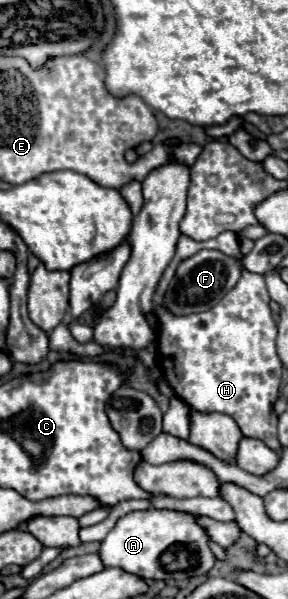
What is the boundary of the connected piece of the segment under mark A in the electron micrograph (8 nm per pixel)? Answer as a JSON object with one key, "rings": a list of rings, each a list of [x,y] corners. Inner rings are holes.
{"rings":[[[148,508],[144,512],[130,512],[128,516],[120,518],[114,526],[114,530],[108,534],[108,538],[102,540],[102,546],[98,550],[102,562],[110,568],[110,566],[118,566],[130,574],[136,574],[140,578],[160,578],[160,580],[190,580],[194,574],[196,576],[206,576],[214,564],[216,558],[208,546],[210,536],[206,532],[206,528],[198,522],[198,516],[184,512],[184,510],[156,510],[156,508]],[[172,544],[184,544],[190,550],[196,552],[198,556],[198,568],[194,572],[186,572],[186,570],[178,570],[178,572],[170,572],[162,566],[160,556],[162,552],[166,552]]]}

